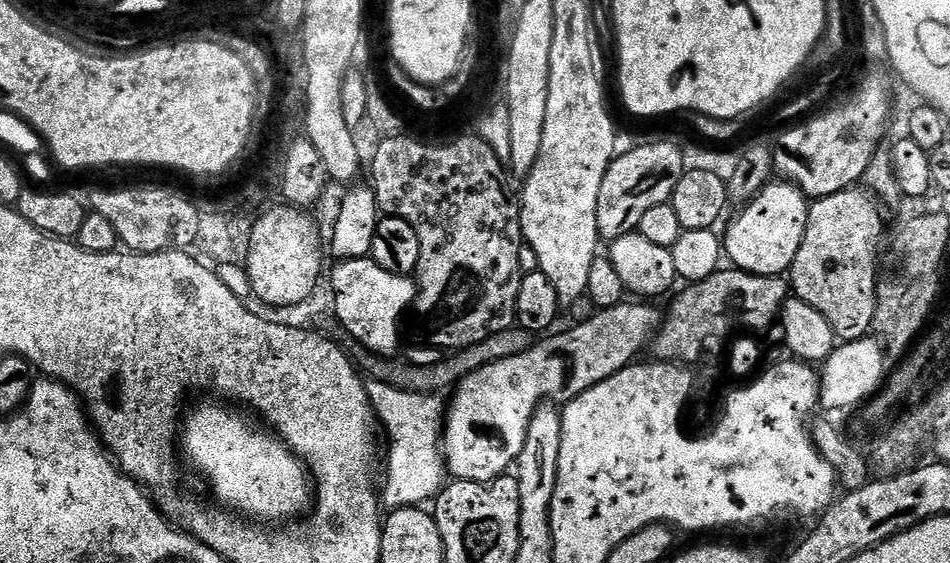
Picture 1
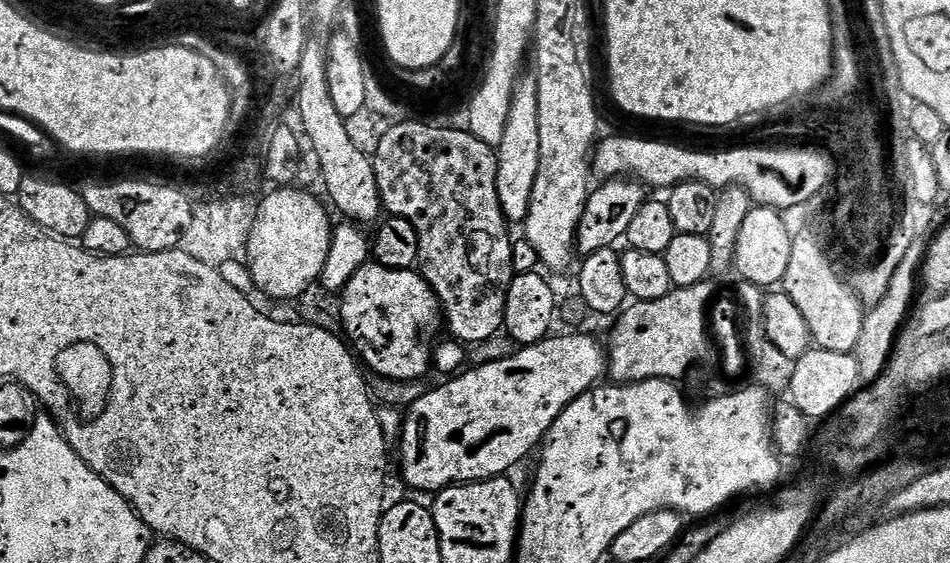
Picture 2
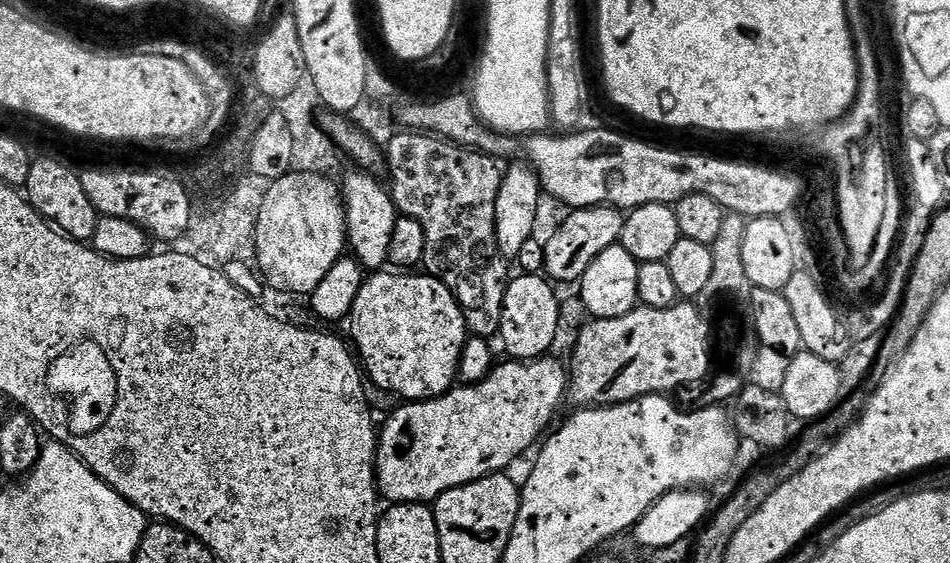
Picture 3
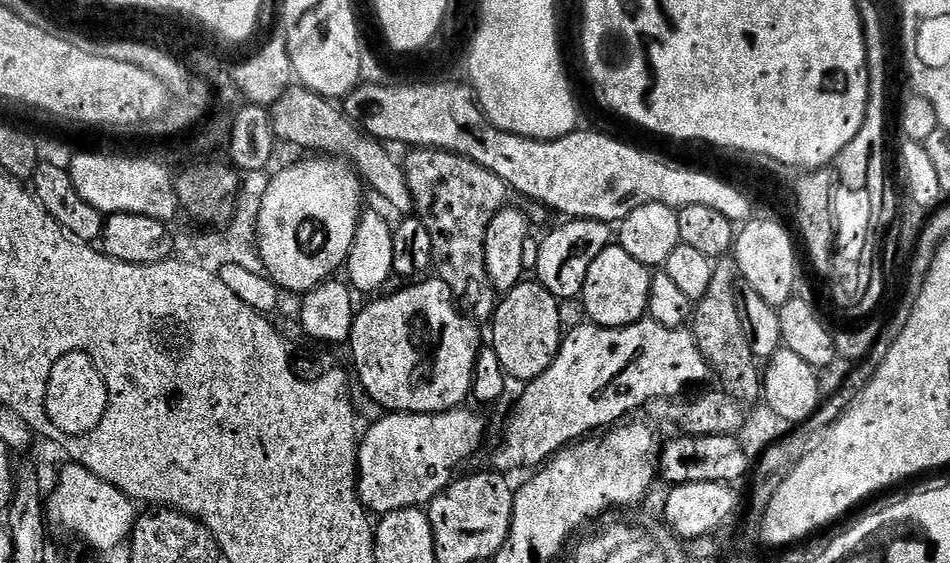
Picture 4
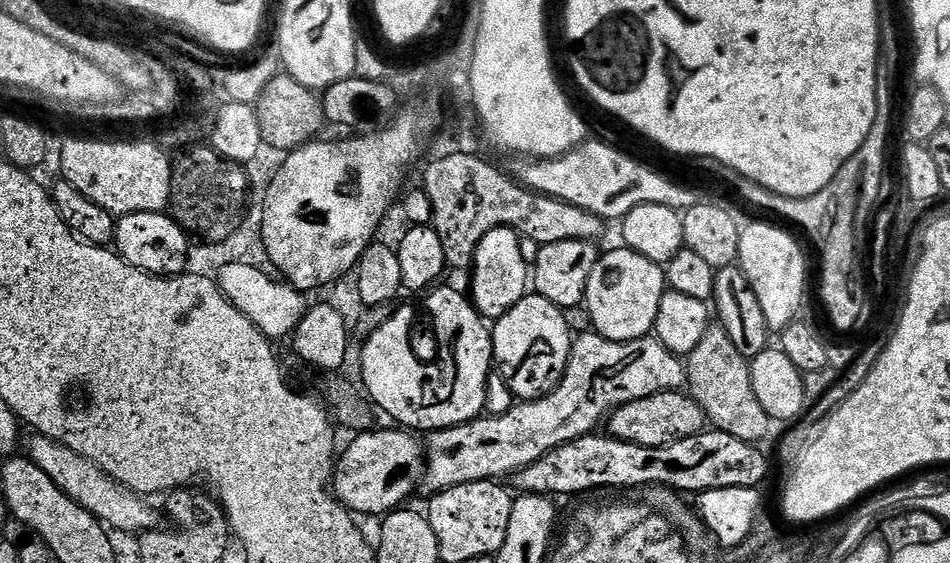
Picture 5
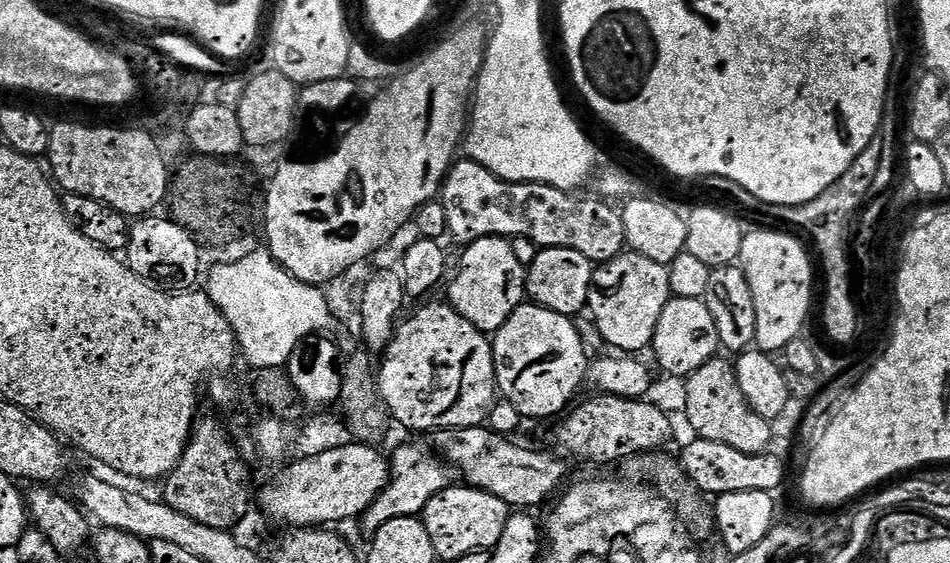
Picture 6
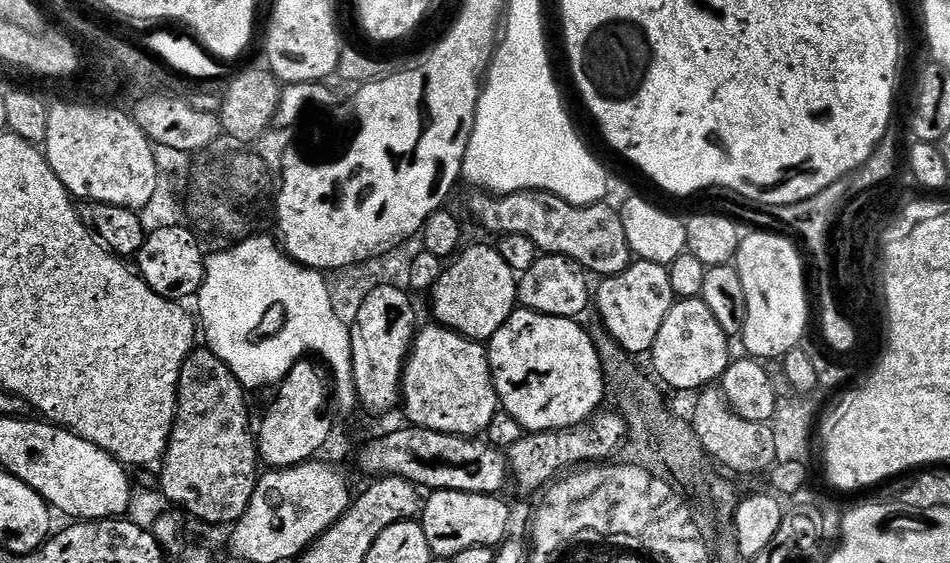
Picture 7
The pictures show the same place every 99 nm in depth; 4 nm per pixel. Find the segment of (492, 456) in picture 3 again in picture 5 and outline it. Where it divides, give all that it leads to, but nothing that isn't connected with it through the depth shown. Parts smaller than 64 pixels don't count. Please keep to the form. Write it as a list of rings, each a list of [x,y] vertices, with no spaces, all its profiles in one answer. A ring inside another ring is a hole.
[[[388,426],[385,432],[371,430],[351,437],[348,449],[339,453],[336,470],[332,474],[331,489],[337,500],[353,514],[377,516],[383,518],[390,512],[395,512],[400,504],[415,488],[419,489],[424,475],[424,446],[411,431],[401,430],[396,426]]]

